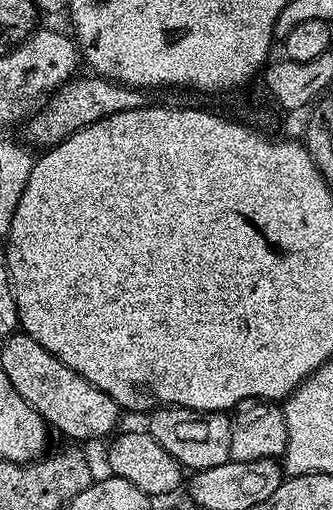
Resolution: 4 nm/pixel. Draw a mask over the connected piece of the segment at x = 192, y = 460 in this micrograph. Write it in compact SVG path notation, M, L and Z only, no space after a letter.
M161 406L147 417L146 431L188 470L227 464L230 459L231 419L222 412L191 412L189 408Z

